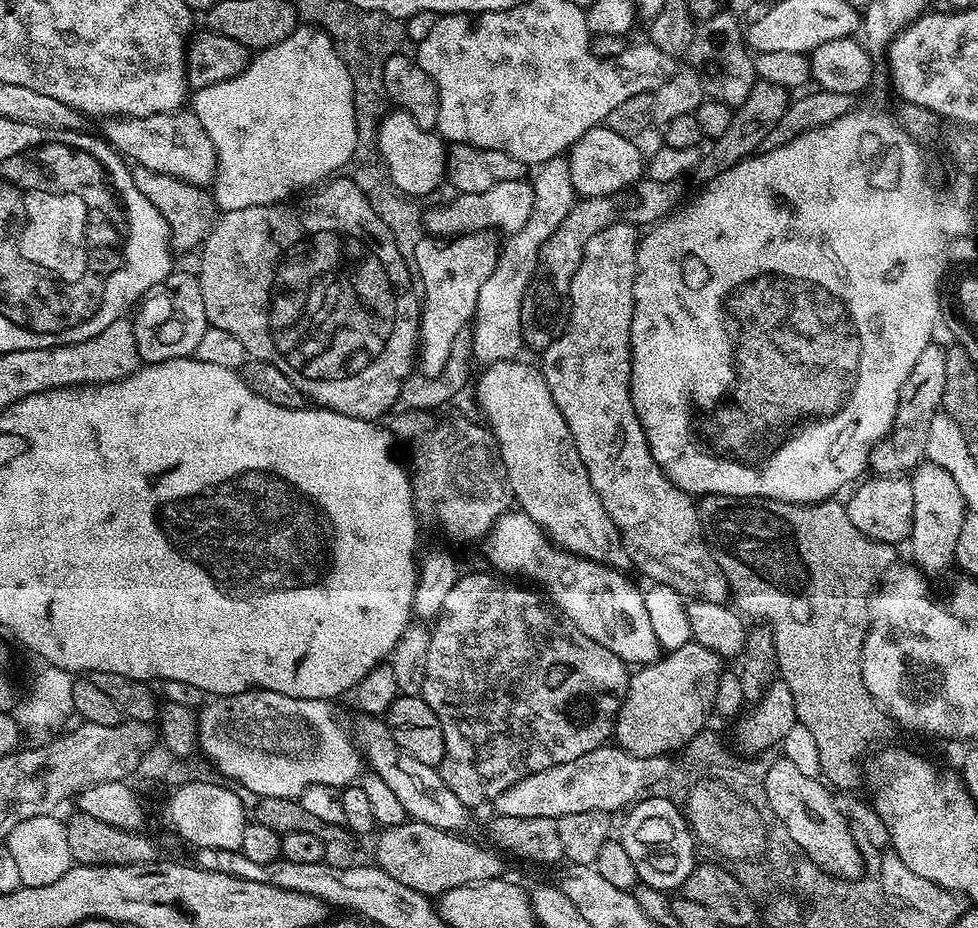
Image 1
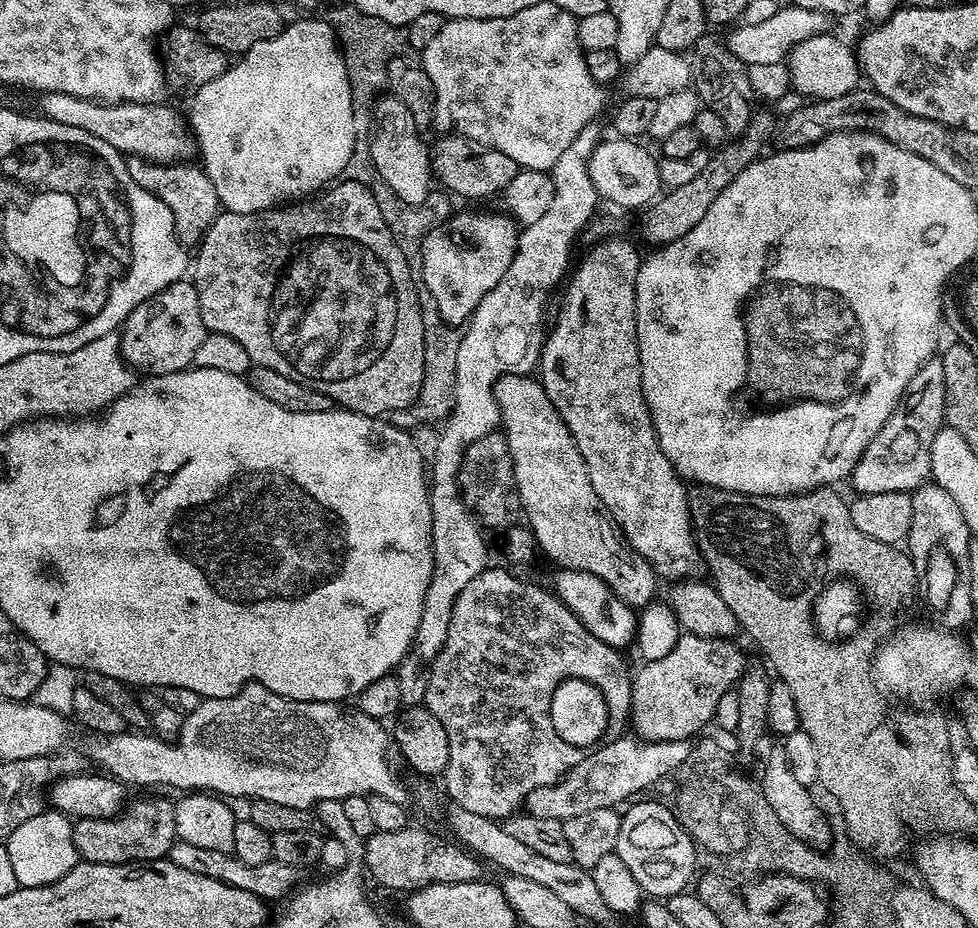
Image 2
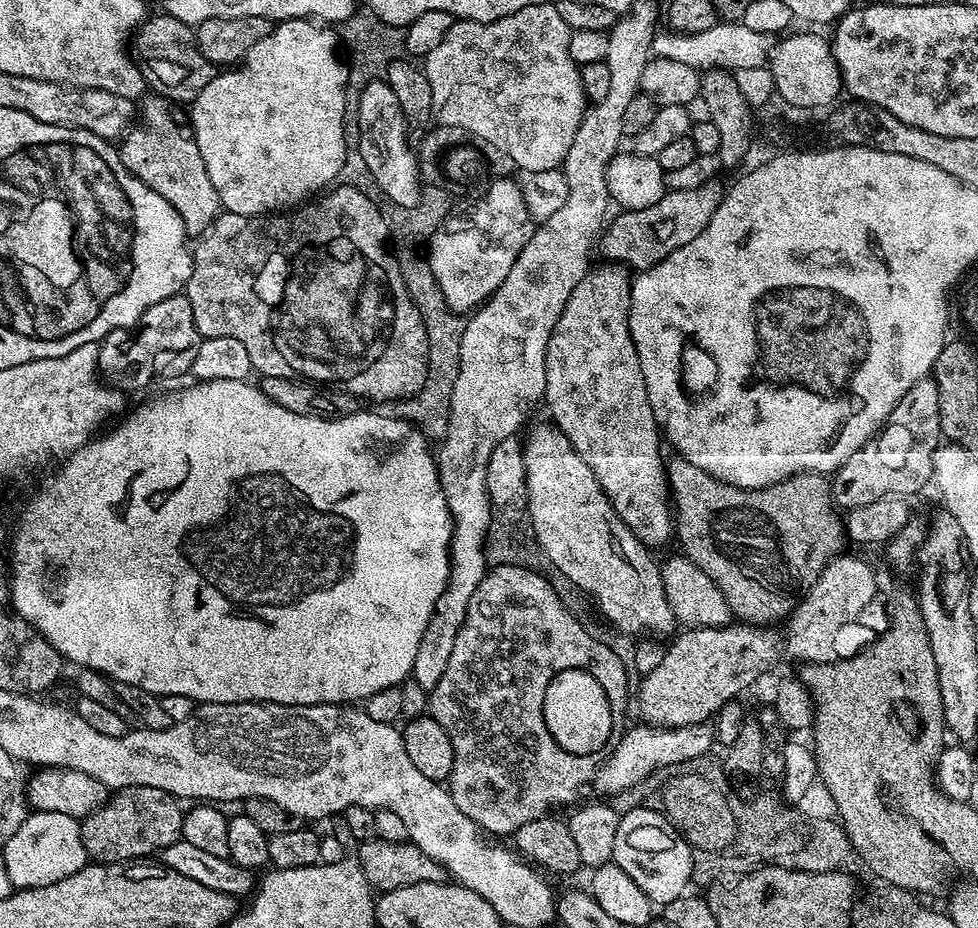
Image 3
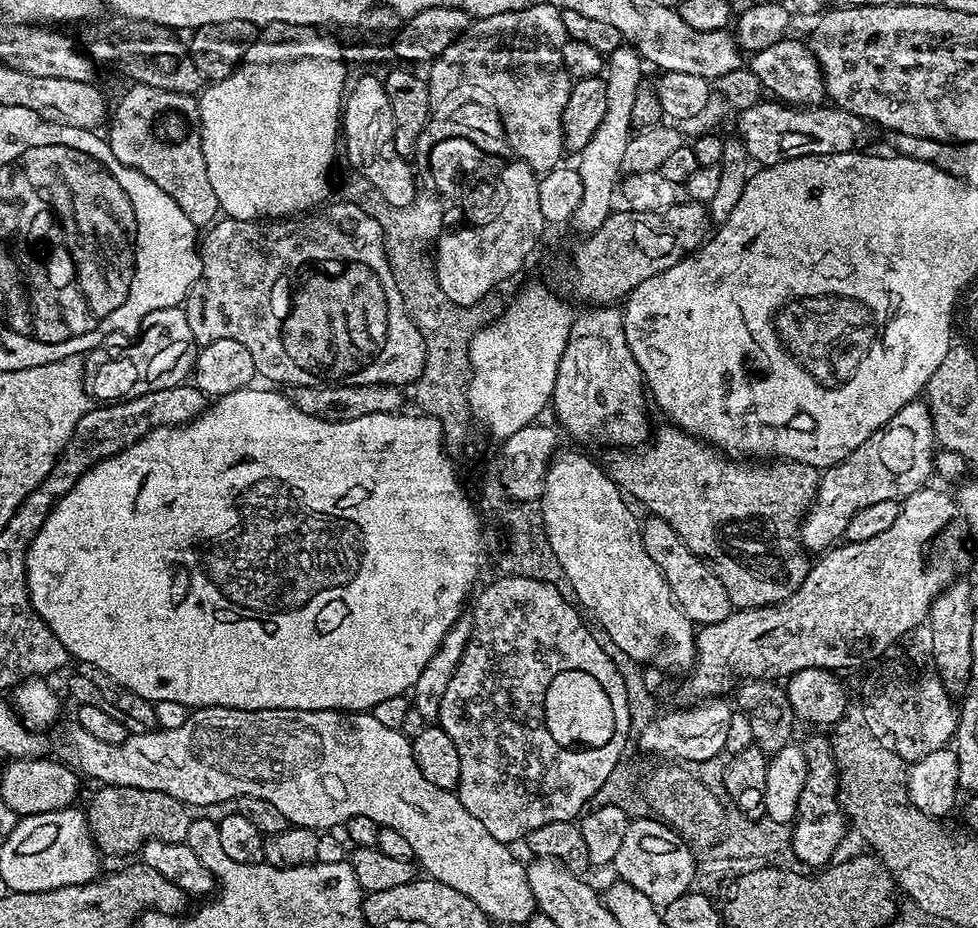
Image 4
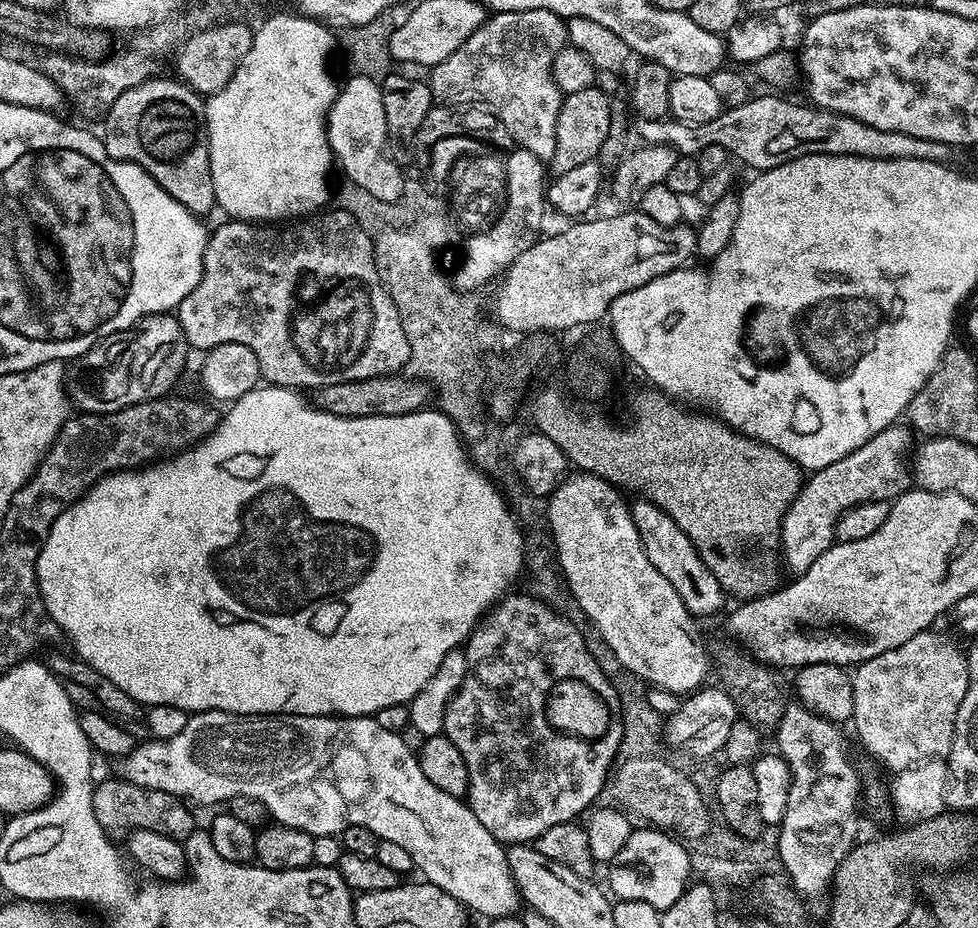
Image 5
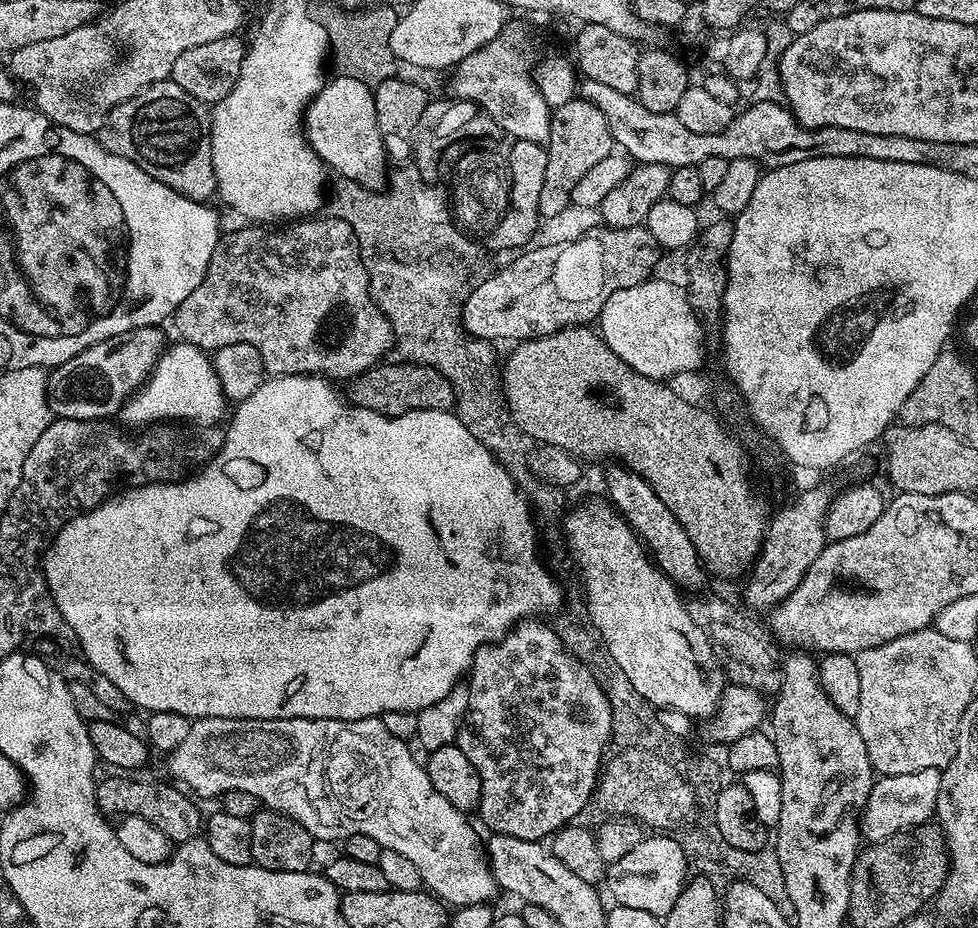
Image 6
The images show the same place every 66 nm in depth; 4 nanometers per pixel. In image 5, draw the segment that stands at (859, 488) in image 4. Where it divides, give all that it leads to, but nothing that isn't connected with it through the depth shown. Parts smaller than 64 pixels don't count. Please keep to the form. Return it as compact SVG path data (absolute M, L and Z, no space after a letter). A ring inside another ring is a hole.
M897 422L885 432L874 434L870 442L846 454L846 458L838 458L838 462L830 462L830 466L815 469L809 475L812 477L803 481L794 502L784 511L780 527L778 548L782 553L783 567L785 564L792 574L810 570L810 566L814 566L814 562L818 562L818 558L832 547L836 540L836 523L844 512L868 500L891 502L913 487L914 476L910 471L910 453L914 448L912 436L911 427Z

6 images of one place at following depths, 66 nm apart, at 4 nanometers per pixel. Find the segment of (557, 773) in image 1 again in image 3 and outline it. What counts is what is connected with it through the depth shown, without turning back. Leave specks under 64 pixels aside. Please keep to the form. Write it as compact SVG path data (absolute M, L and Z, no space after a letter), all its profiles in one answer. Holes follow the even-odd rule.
M640 722L637 728L629 727L618 746L607 760L596 770L594 785L601 792L601 797L619 797L627 788L634 788L644 783L659 768L672 768L696 762L700 756L707 756L716 743L716 733L711 723L691 724L677 728L662 728L647 722Z

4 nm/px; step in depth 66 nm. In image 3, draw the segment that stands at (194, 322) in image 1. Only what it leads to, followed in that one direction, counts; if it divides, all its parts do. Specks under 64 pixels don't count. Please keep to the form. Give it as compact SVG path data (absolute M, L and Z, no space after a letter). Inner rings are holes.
M177 294L162 302L154 302L134 328L115 328L100 341L103 375L128 394L135 388L146 387L151 380L180 376L191 369L201 339L200 331L194 326L194 310L190 310L187 295Z

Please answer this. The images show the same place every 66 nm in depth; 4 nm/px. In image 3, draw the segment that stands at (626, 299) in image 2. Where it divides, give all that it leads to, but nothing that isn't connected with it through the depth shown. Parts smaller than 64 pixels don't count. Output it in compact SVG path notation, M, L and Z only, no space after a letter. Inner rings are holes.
M600 262L574 286L566 310L558 318L546 350L546 390L543 403L548 404L551 423L559 428L578 450L582 462L590 466L614 510L630 530L649 549L656 550L674 536L674 516L668 491L665 457L660 457L662 433L650 410L642 362L630 334L630 298L633 277L620 262Z

